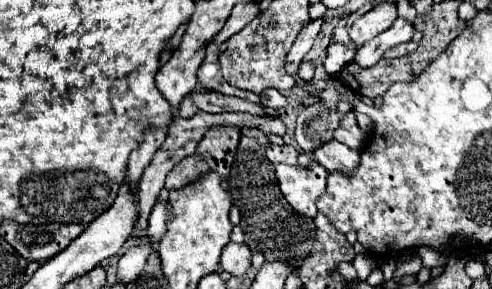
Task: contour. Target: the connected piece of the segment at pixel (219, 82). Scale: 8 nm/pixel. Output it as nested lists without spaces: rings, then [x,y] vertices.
[[[198,71],[198,81],[206,87],[206,89],[212,89],[212,91],[218,91],[218,93],[224,93],[224,95],[234,95],[234,97],[244,97],[244,99],[250,99],[252,103],[260,103],[260,97],[250,93],[250,91],[242,91],[242,89],[236,89],[232,87],[230,83],[226,83],[226,79],[222,77],[222,73],[218,71],[214,77],[206,77],[202,75],[202,71]]]

